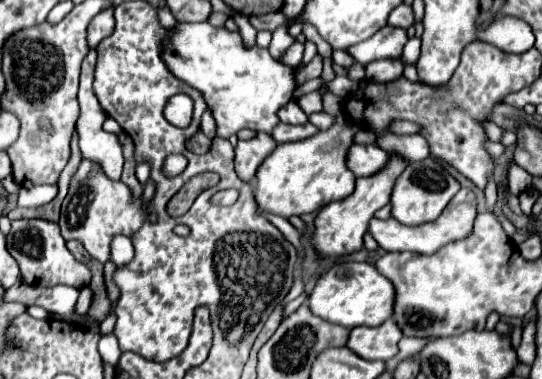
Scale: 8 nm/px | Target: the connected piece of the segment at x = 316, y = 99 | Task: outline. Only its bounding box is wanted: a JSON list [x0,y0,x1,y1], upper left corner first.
[298,90,324,116]

